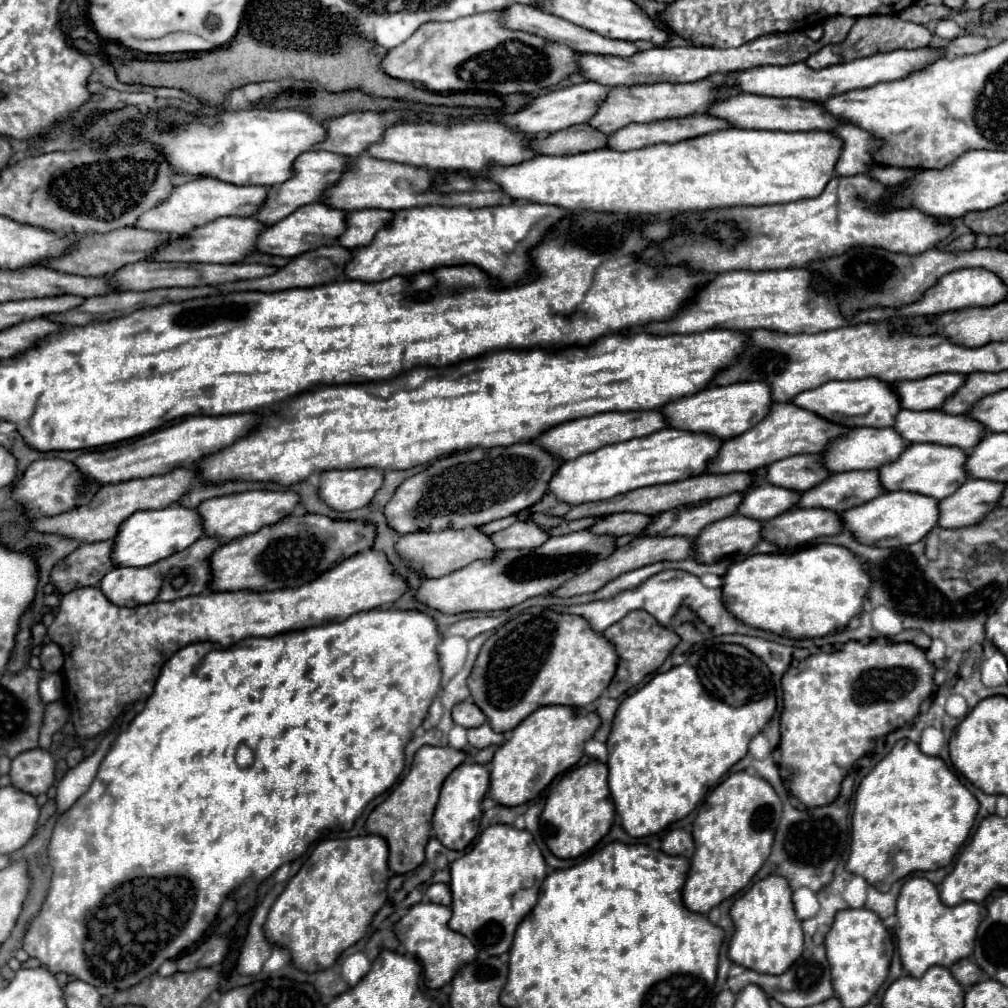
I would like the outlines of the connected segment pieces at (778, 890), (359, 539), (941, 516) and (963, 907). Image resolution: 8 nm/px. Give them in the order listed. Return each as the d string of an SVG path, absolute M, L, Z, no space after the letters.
M766 876L754 882L730 908L734 920L734 936L730 942L728 958L734 964L752 968L762 974L784 974L804 950L802 920L794 912L792 888L782 876Z
M302 514L302 516L286 516L276 524L264 526L254 534L246 534L238 540L226 542L216 552L212 552L212 584L208 584L210 590L214 592L238 592L238 590L254 590L254 592L264 592L264 590L282 590L282 588L298 588L306 582L316 580L324 570L334 568L342 560L368 550L374 542L376 528L372 524L364 522L342 522L342 520L332 520L320 514Z
M968 478L952 496L938 502L938 526L962 528L982 520L984 514L998 508L1006 484Z
M920 876L910 878L898 896L898 924L894 926L898 938L898 950L904 968L910 976L920 978L930 966L952 966L956 960L968 958L974 948L976 928L984 920L984 904L962 902L958 906L944 906L938 898L938 888Z

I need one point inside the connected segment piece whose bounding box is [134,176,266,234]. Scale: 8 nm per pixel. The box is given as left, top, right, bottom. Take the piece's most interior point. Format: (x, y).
(199, 201)

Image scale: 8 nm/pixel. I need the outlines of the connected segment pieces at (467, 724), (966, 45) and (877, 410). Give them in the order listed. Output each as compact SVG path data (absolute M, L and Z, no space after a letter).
M460 702L452 708L452 720L464 728L478 728L486 722L486 716L472 702Z
M958 36L954 38L946 48L946 56L964 56L964 54L976 54L982 52L984 48L990 46L990 40L980 38L980 36Z
M864 378L864 380L848 380L848 382L840 382L840 380L832 380L826 382L818 388L800 392L792 404L796 404L798 408L810 410L814 414L818 414L820 418L840 424L840 426L848 426L848 428L858 428L858 426L874 426L874 428L886 428L894 424L894 416L900 410L898 398L894 396L894 392L888 388L886 382L876 380L876 378Z

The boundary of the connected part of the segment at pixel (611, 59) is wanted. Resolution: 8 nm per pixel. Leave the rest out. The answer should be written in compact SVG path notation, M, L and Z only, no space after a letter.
M835 15L830 16L824 22L824 36L822 40L814 42L802 32L786 32L786 34L772 34L746 42L738 48L708 48L708 46L656 46L644 52L638 52L630 58L618 58L618 56L592 56L592 54L576 54L576 64L580 64L580 74L592 82L604 84L604 86L632 86L632 84L656 84L656 82L696 82L702 78L708 78L712 74L726 74L726 72L738 72L744 68L764 66L764 64L796 64L804 62L810 54L818 52L826 44L838 44L846 38L854 24L855 18Z

